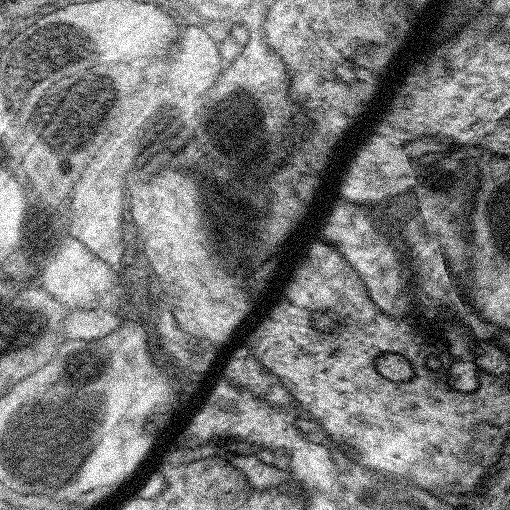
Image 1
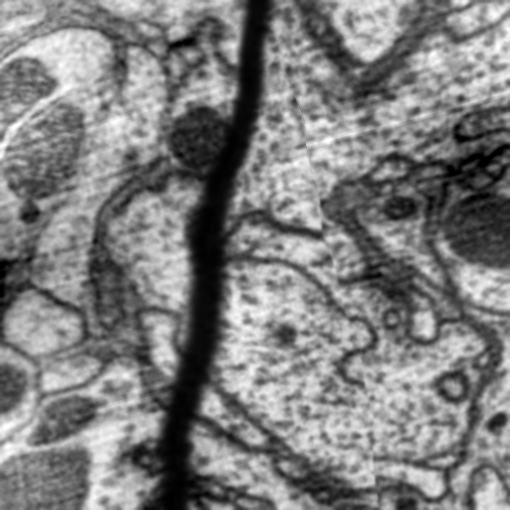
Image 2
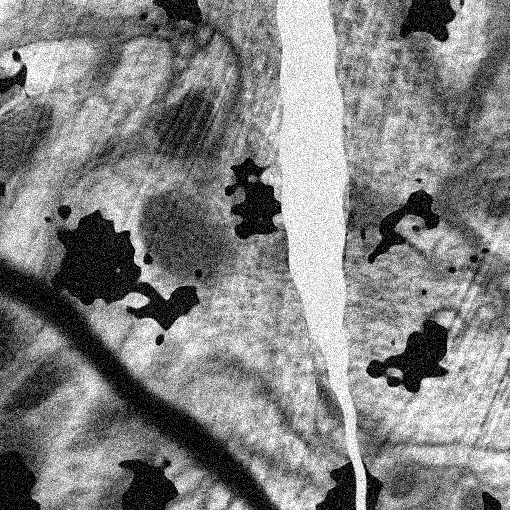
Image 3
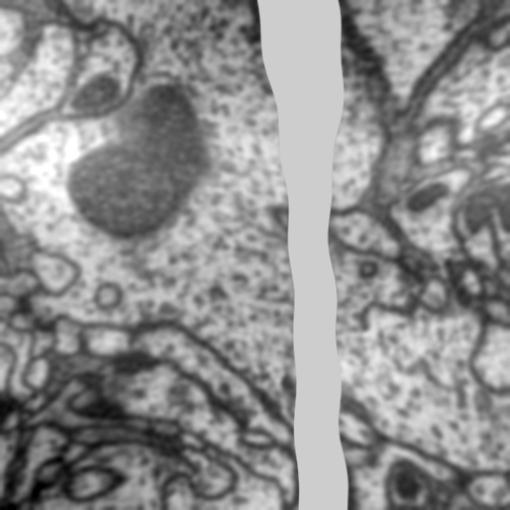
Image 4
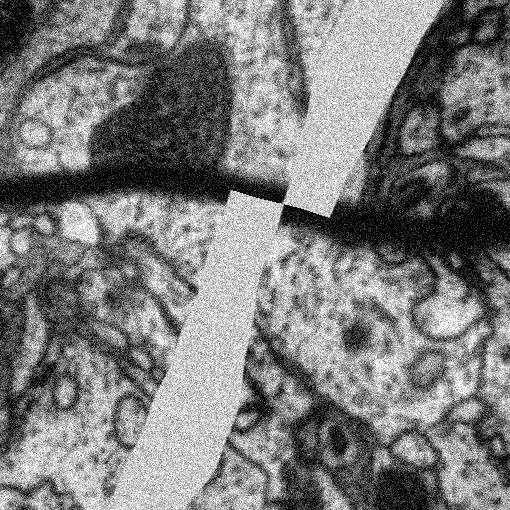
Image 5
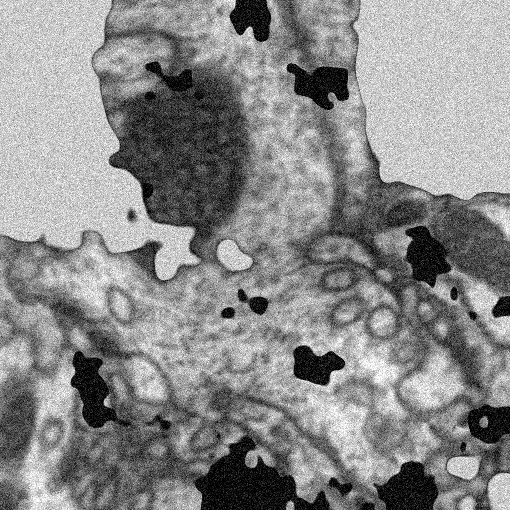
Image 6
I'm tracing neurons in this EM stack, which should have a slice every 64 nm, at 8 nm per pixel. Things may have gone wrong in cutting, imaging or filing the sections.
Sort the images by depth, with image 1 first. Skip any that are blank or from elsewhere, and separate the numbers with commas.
1, 2, 3, 4, 5, 6

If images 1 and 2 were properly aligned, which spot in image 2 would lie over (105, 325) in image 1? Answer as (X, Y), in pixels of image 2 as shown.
(89, 367)

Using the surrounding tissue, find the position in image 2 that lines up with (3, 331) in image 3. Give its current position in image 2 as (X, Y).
(0, 376)

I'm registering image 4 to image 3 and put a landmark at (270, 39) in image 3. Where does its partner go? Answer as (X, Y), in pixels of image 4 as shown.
(175, 21)

